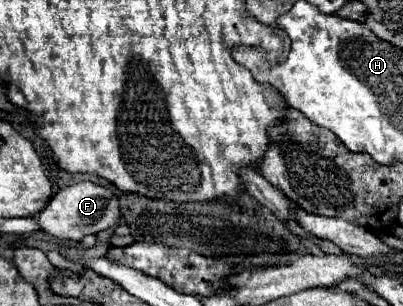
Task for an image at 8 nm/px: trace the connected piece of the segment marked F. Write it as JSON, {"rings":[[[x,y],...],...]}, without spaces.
{"rings":[[[81,182],[59,190],[37,216],[37,224],[43,232],[59,240],[73,240],[73,242],[79,242],[87,234],[97,234],[101,230],[107,230],[115,226],[117,220],[119,220],[117,196],[113,196],[109,188],[103,188],[93,182]]]}

